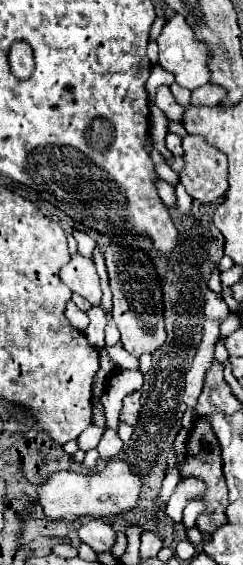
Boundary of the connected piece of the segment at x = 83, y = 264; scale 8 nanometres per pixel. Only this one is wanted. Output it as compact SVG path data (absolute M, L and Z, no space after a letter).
M74 253L70 263L60 269L58 277L62 279L62 283L66 283L72 289L72 293L82 295L92 305L100 305L102 291L100 291L100 281L92 259Z

